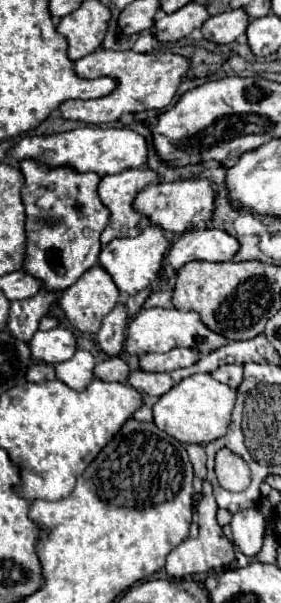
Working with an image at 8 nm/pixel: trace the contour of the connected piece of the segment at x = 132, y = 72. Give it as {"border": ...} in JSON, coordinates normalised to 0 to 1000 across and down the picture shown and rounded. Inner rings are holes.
{"border":[[[345,81],[295,98],[267,101],[260,118],[295,131],[338,131],[338,128],[395,128],[416,134],[416,144],[352,164],[324,167],[231,167],[210,177],[210,187],[238,201],[295,201],[317,207],[352,204],[402,204],[438,187],[488,187],[523,181],[587,181],[637,144],[637,138],[658,131],[658,121],[673,114],[673,101],[644,91],[616,88],[480,88],[480,85],[388,85],[388,81]]]}

